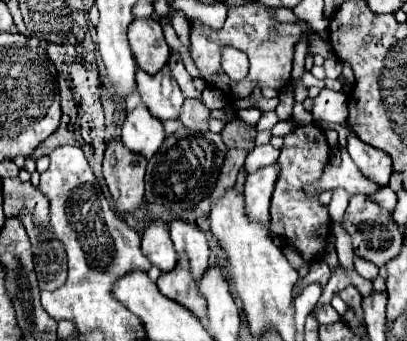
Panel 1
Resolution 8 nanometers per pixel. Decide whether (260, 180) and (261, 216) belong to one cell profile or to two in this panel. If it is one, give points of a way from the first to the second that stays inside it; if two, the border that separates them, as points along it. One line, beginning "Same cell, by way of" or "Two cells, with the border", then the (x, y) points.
Same cell, by way of (261, 198)

